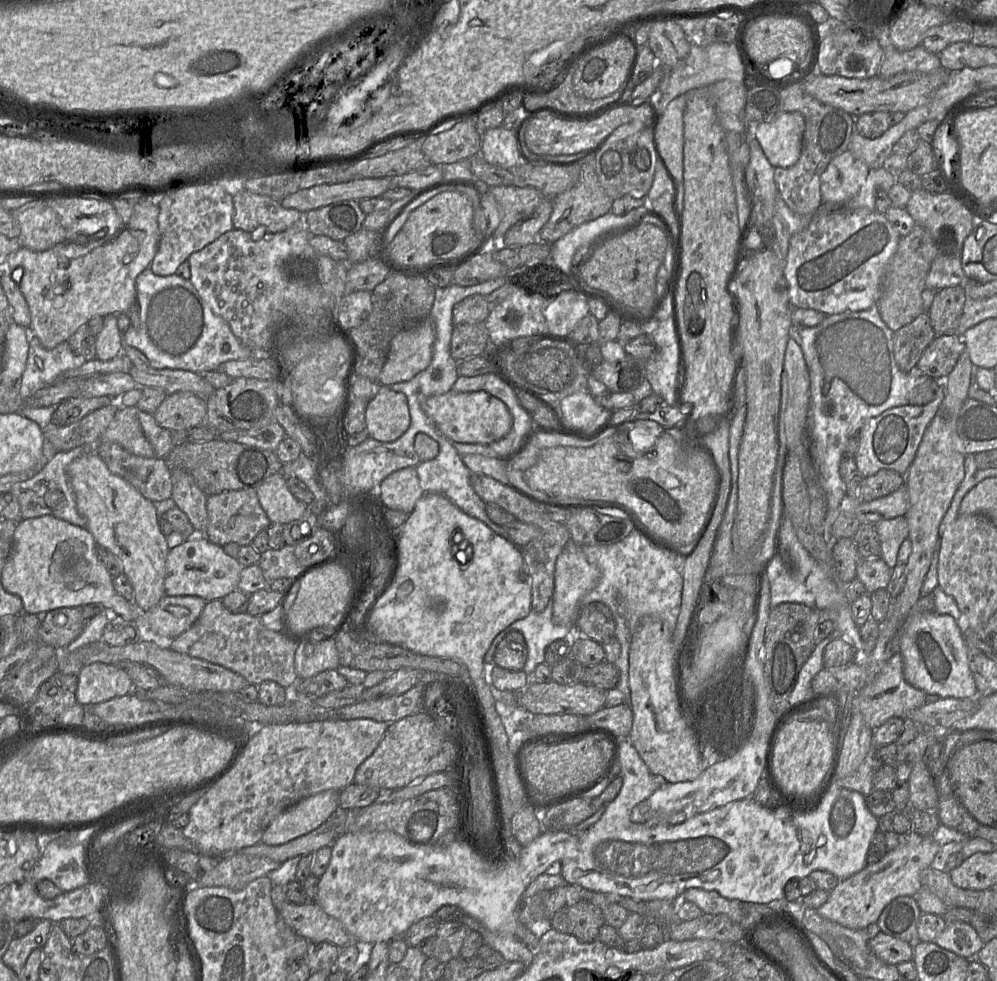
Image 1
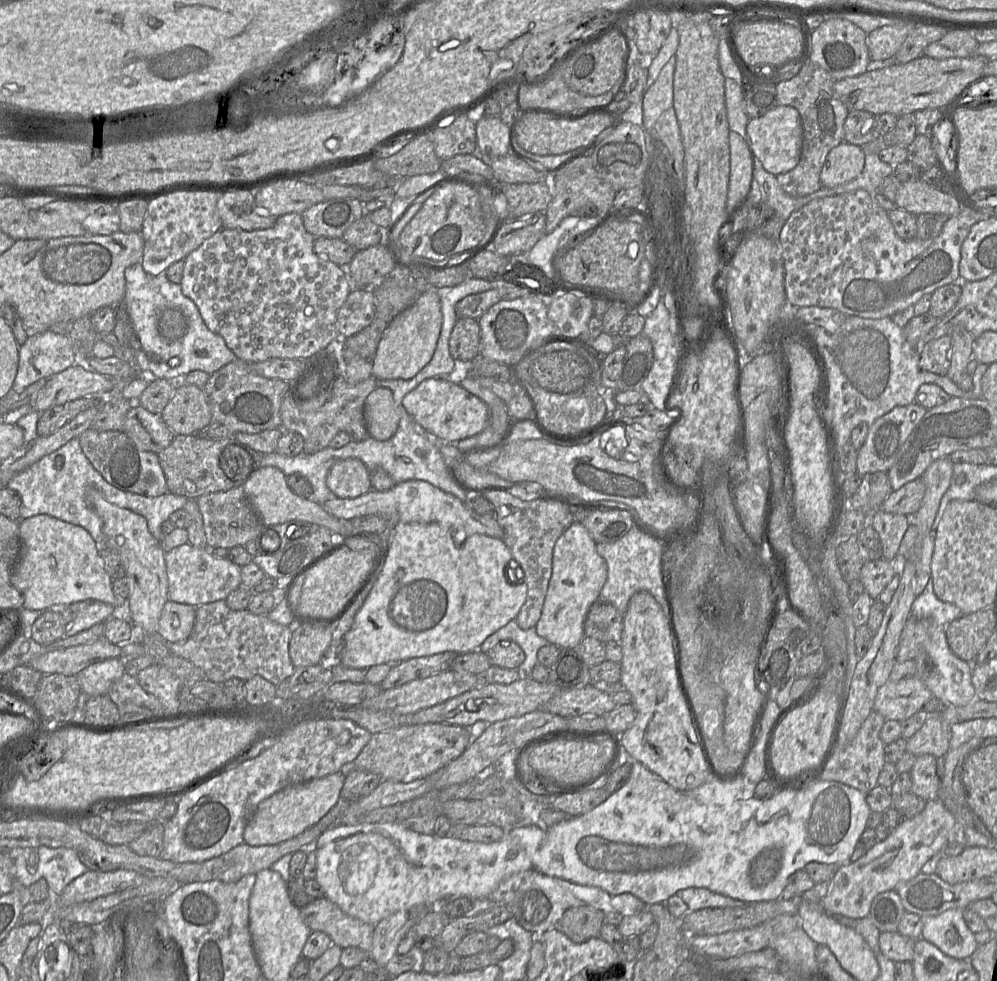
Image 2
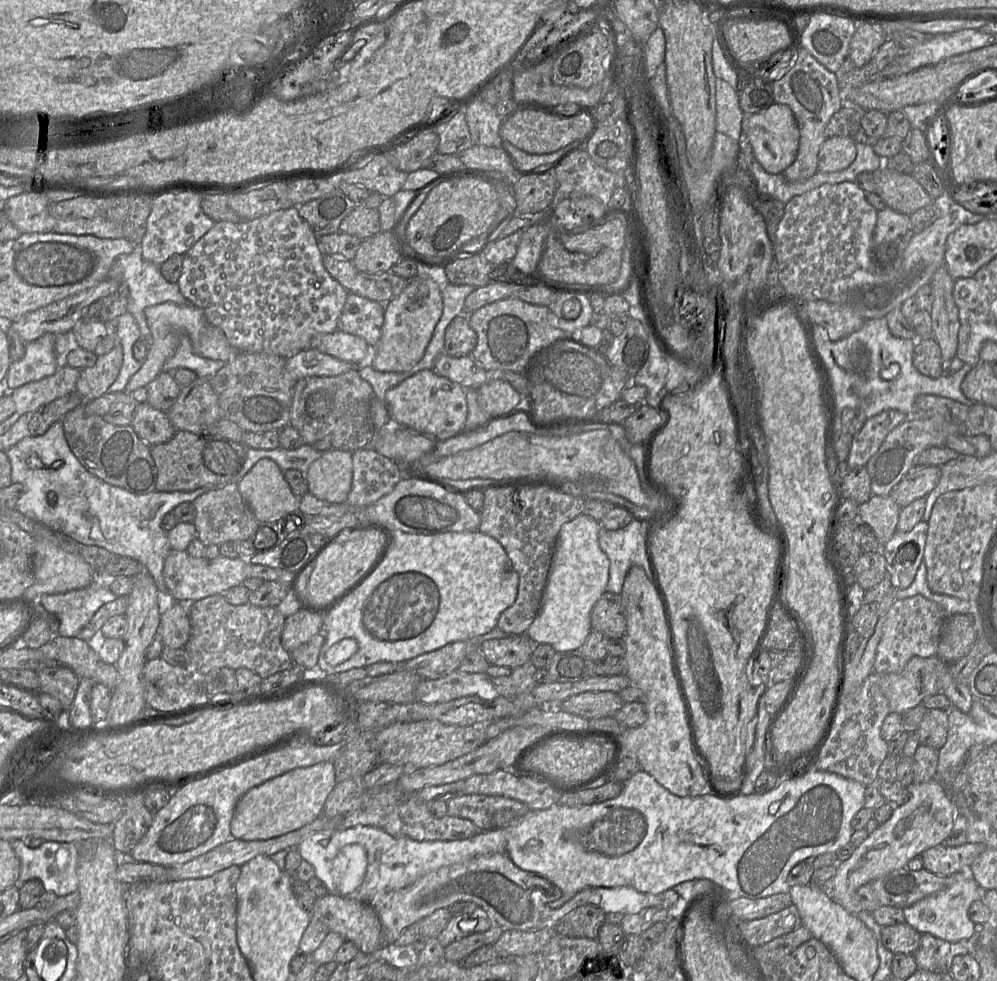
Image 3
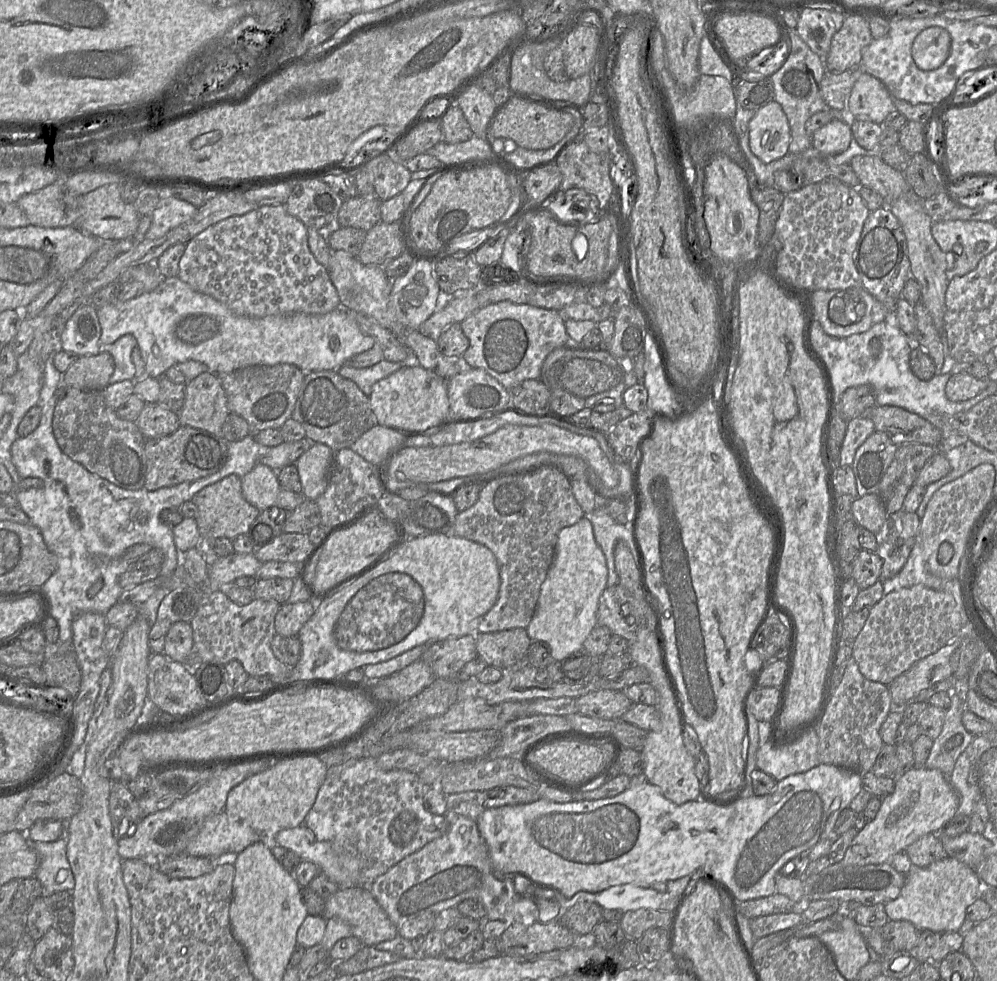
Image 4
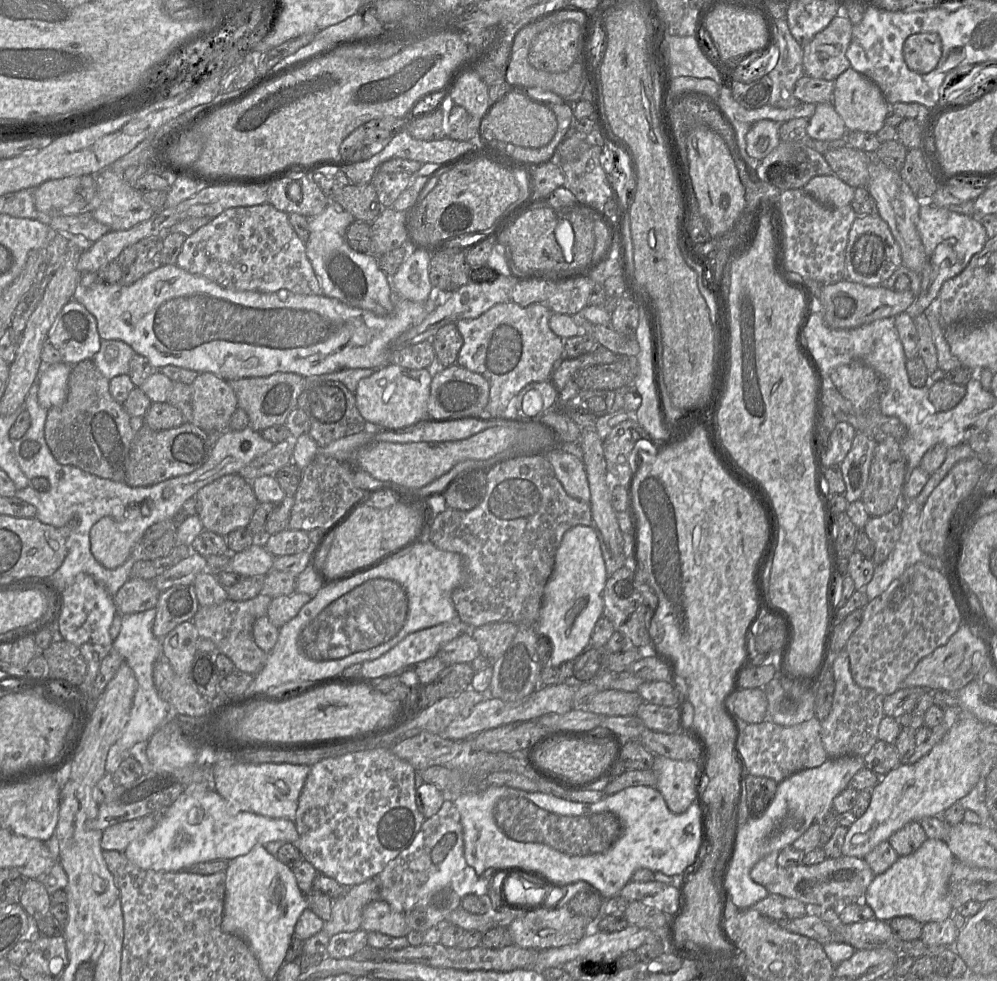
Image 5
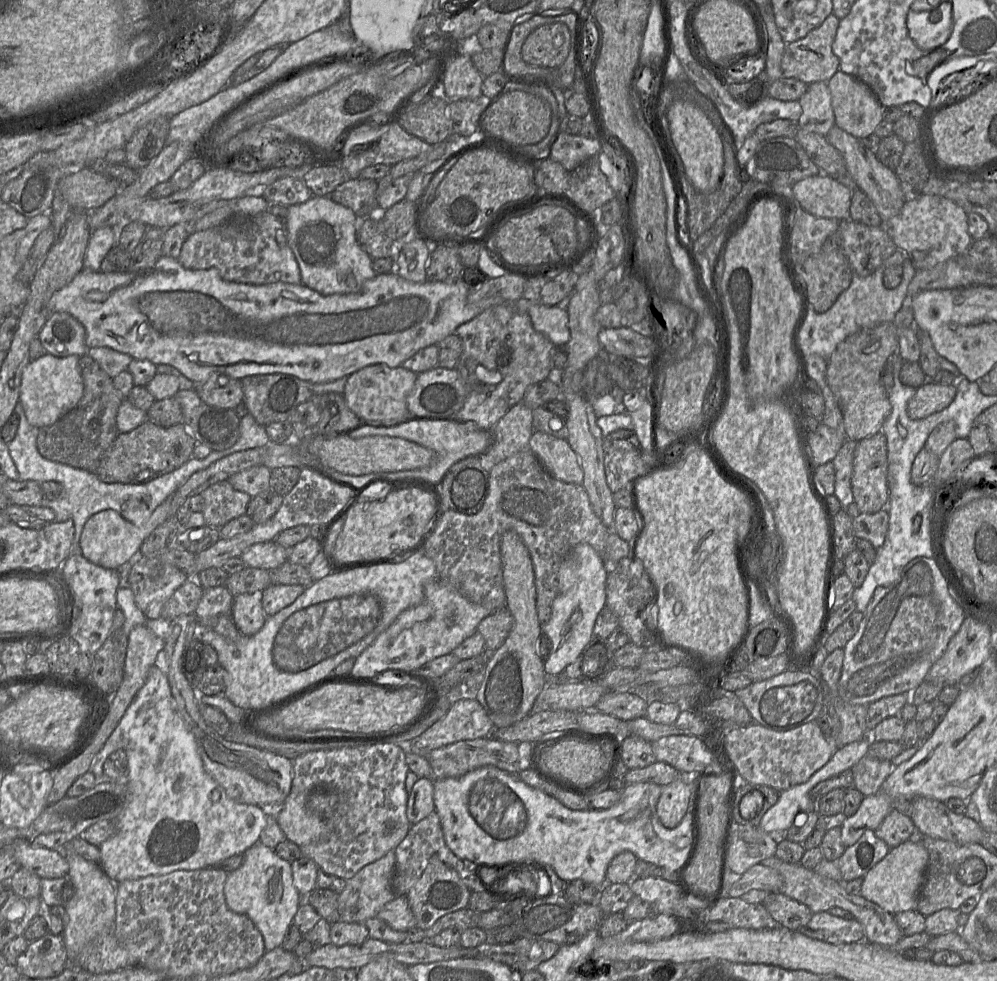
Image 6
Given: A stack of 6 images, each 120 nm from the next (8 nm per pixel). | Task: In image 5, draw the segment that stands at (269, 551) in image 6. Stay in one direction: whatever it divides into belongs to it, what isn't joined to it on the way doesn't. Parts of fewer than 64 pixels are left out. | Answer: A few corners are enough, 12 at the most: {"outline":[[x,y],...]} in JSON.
{"outline":[[259,541],[231,553],[229,571],[266,576],[275,557]]}

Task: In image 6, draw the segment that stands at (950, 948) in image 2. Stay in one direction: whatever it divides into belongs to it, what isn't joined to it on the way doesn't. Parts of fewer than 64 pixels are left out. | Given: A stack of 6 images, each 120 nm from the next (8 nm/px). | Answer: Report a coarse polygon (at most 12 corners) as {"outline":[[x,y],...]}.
{"outline":[[919,836],[890,849],[860,895],[892,915],[916,910],[928,851]]}

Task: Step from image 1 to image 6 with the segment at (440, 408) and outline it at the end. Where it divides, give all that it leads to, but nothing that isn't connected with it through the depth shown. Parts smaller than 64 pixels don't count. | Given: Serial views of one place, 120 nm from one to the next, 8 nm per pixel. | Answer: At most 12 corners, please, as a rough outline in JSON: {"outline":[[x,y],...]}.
{"outline":[[369,365],[343,396],[363,422],[395,426],[411,416],[417,375]]}

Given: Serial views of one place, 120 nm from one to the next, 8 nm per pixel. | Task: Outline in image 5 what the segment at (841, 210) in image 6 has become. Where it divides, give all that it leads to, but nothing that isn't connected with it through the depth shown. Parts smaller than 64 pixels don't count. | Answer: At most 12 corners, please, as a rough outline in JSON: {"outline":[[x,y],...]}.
{"outline":[[835,175],[815,176],[803,190],[832,208],[851,205],[855,188]]}

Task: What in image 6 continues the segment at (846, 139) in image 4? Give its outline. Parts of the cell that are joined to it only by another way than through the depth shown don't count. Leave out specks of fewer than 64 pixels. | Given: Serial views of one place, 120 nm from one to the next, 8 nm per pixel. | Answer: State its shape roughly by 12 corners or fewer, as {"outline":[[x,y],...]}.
{"outline":[[827,83],[808,84],[798,127],[826,136],[835,125]]}

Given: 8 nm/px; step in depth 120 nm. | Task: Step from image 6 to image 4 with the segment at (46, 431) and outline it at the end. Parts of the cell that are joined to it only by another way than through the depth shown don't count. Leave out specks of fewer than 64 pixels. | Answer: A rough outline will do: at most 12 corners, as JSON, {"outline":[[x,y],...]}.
{"outline":[[61,385],[61,451],[126,490],[144,488],[144,443],[103,390]]}

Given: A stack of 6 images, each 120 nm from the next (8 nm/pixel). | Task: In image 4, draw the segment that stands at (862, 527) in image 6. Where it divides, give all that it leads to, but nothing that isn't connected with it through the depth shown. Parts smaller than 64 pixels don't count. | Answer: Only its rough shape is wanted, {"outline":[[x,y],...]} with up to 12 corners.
{"outline":[[917,514],[888,515],[875,534],[880,581],[904,567],[920,534]]}

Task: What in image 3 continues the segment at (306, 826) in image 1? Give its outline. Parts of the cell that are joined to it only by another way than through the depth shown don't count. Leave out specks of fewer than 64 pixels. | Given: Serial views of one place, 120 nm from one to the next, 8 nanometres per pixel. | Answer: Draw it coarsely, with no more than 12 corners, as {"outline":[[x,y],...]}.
{"outline":[[332,761],[295,768],[238,800],[231,837],[267,840],[323,813]]}

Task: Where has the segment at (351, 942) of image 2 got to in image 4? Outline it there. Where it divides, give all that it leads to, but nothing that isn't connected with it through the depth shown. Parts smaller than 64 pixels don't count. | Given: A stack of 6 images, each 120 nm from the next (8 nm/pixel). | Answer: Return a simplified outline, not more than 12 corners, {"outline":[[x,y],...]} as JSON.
{"outline":[[340,887],[324,917],[364,946],[399,935],[369,887]]}

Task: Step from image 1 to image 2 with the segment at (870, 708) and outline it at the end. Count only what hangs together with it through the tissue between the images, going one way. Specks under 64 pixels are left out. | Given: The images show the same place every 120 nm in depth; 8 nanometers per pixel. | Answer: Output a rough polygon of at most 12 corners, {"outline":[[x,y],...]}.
{"outline":[[914,659],[895,662],[874,709],[901,722],[932,697]]}

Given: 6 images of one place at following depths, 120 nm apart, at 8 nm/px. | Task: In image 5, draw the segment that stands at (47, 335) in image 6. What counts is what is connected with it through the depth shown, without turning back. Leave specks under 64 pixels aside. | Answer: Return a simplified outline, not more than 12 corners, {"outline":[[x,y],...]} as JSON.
{"outline":[[74,299],[47,338],[72,366],[92,360],[101,340],[95,317]]}

